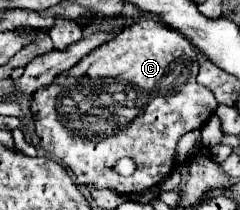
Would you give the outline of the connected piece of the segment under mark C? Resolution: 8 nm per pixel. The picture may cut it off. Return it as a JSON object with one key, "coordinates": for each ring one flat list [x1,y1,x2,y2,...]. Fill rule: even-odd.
{"coordinates":[[140,18,132,26,124,28,116,38,100,46,100,50,94,50,70,70,58,74,50,86,32,96,30,108,34,112,40,146,62,160,64,166,74,172,78,184,94,186,98,190,108,188,118,194,134,194,156,188,174,170,176,142,180,136,206,124,218,106,214,94,196,82,198,70,198,48,194,48,182,32,154,18],[80,78,86,78,86,82,78,84],[98,78,120,78,118,82,124,86,96,86],[120,156,134,158,136,172,132,176,124,178,112,170]]}

